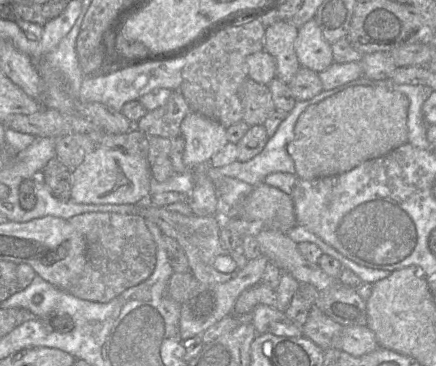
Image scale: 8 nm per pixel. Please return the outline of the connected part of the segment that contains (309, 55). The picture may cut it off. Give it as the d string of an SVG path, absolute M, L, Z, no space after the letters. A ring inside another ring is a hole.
M315 19L299 27L295 52L300 66L317 73L326 70L334 62L332 45L324 39Z

